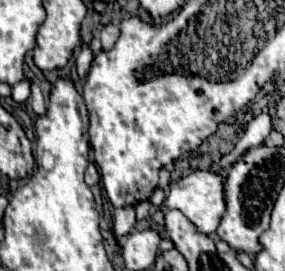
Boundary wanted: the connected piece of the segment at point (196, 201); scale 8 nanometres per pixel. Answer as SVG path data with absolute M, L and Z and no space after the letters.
M193 171L171 183L165 205L179 209L199 233L211 235L225 211L223 179L215 173Z

